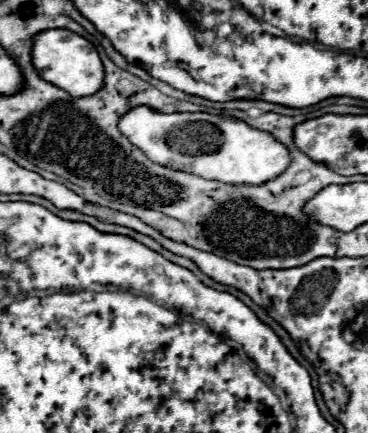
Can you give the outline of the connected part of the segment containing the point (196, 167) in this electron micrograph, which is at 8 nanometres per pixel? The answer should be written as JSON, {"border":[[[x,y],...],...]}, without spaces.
{"border":[[[136,107],[120,117],[118,127],[148,155],[150,161],[222,183],[260,185],[276,179],[292,163],[290,151],[284,143],[276,141],[268,131],[254,129],[228,115],[156,113],[148,107]]]}

